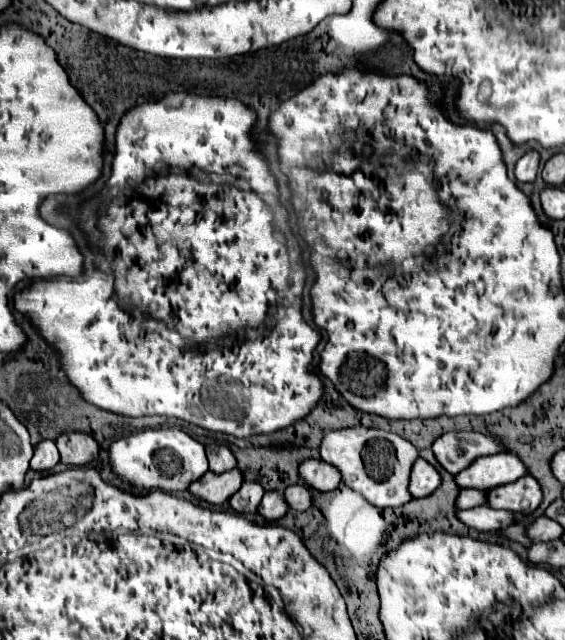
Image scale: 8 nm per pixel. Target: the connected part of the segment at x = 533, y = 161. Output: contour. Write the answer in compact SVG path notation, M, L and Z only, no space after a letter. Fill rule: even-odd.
M528 150L516 164L516 178L520 182L532 182L540 168L540 154L536 150Z

